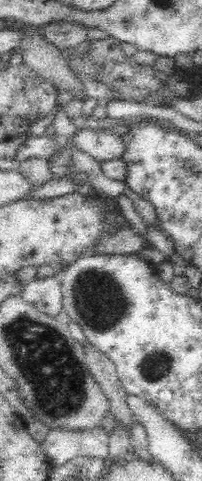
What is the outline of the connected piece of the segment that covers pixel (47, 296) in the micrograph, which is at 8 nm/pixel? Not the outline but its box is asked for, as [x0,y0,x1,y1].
[20,276,63,317]

